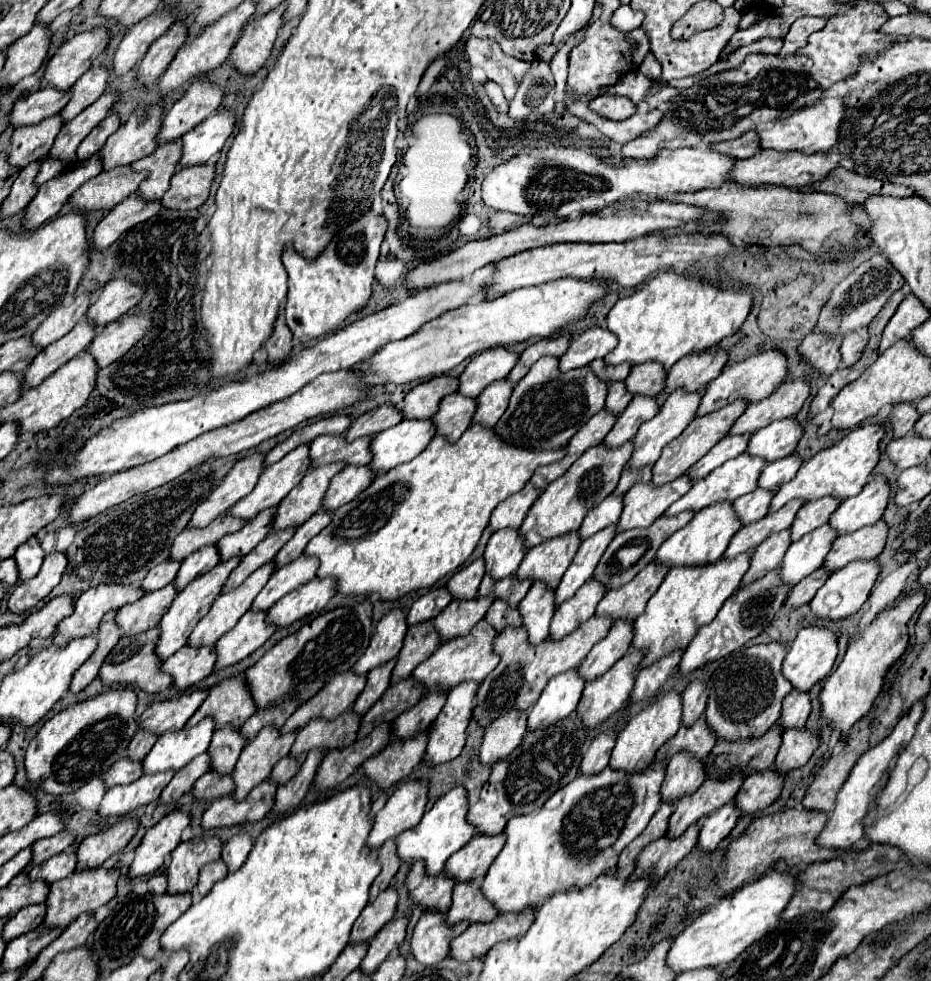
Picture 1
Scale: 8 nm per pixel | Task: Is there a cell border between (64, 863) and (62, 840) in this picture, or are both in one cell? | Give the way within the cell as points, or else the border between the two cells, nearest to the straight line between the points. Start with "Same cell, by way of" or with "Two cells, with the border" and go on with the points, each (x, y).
Two cells, with the border (27, 875), (32, 868), (39, 866), (48, 858), (52, 858), (52, 856), (56, 856), (60, 852), (68, 851)

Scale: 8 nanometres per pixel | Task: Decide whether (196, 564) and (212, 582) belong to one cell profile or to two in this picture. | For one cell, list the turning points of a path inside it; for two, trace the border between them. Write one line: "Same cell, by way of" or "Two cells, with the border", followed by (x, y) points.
Two cells, with the border (179, 593), (192, 580), (207, 574), (221, 562)

